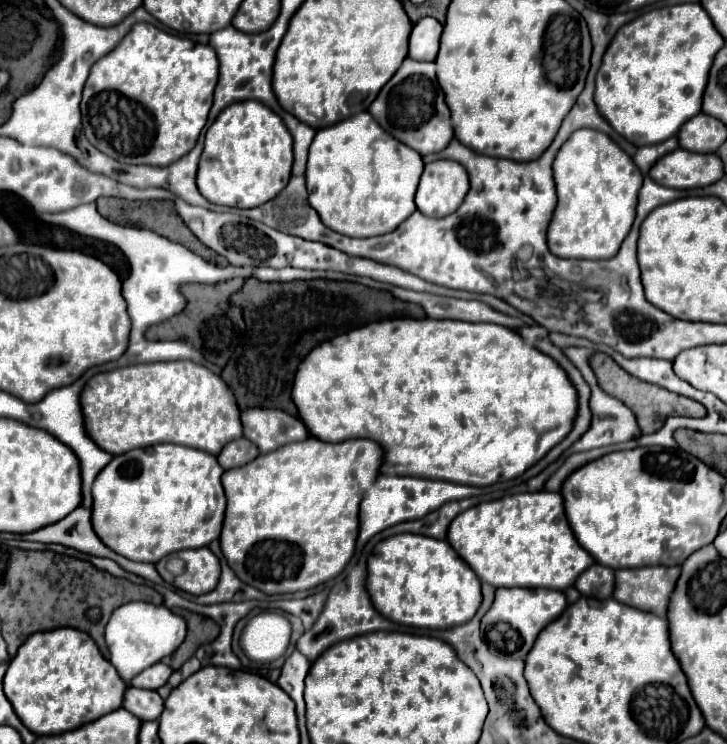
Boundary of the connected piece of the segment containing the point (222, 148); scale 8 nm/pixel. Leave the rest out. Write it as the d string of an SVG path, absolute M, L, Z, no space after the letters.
M260 101L228 105L208 127L196 175L198 191L214 205L252 209L274 199L290 179L292 135L282 119Z

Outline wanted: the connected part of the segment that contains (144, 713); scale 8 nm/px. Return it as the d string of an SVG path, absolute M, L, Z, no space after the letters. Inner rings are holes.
M128 687L124 693L122 707L132 715L136 715L140 721L154 721L160 717L164 709L164 701L156 691Z

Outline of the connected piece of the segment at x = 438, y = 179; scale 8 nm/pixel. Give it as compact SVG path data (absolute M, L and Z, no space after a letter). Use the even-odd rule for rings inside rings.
M440 159L424 167L416 191L416 205L428 217L446 217L460 207L468 193L466 169L452 161Z

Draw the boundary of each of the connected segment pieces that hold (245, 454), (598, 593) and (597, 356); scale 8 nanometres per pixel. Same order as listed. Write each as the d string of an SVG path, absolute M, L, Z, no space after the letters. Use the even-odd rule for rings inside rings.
M240 437L240 439L234 439L232 443L228 443L220 455L218 455L218 463L222 465L222 469L234 469L234 467L240 467L252 459L256 459L258 455L258 447L254 447L248 439Z
M594 563L592 567L588 567L588 571L584 571L584 575L580 575L580 579L576 579L574 587L582 595L592 595L596 599L608 599L612 597L614 569Z
M594 353L590 357L590 367L598 379L598 385L604 393L620 399L628 409L632 409L632 413L636 415L636 421L638 421L638 427L642 433L656 433L662 425L664 425L664 419L670 417L670 415L686 415L686 417L704 417L706 415L706 409L702 403L690 399L690 397L682 397L682 395L676 395L676 393L670 393L662 387L656 387L656 385L650 385L646 381L640 381L632 375L628 375L624 369L620 369L608 355L604 353Z

